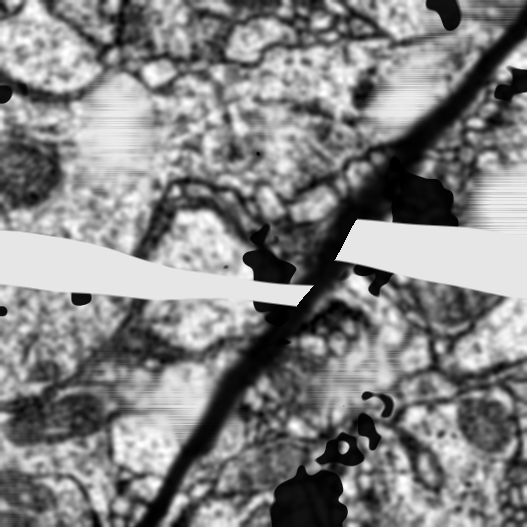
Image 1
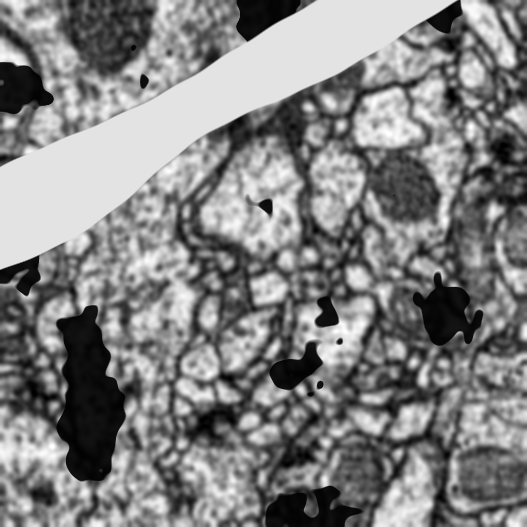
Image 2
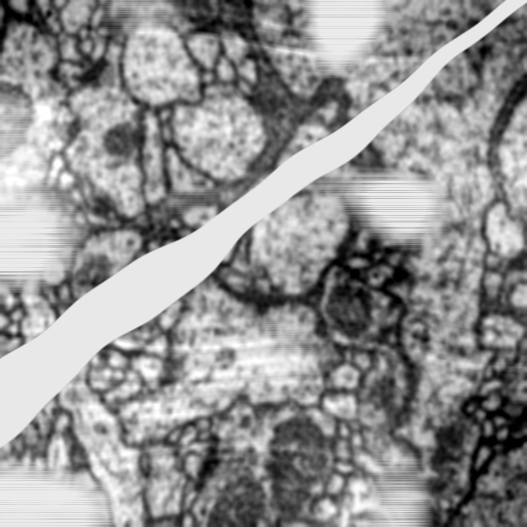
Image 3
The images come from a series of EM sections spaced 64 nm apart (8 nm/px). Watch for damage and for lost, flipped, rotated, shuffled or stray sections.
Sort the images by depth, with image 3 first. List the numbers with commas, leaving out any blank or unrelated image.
3, 1, 2

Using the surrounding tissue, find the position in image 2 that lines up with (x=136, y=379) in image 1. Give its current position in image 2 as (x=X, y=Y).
(x=312, y=128)

